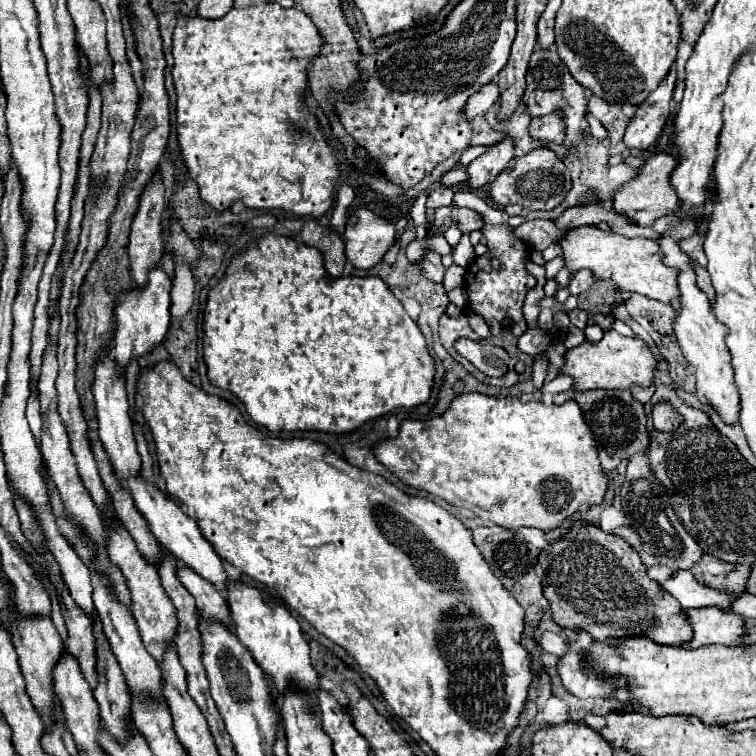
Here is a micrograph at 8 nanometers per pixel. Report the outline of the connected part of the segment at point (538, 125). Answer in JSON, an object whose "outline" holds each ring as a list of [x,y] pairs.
{"outline":[[[557,113],[545,115],[545,117],[535,117],[529,123],[529,135],[537,141],[543,143],[557,143],[561,145],[563,139],[563,127],[561,127],[561,117]]]}

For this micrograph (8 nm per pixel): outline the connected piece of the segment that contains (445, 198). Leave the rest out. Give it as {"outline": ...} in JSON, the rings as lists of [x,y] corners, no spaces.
{"outline":[[[437,187],[431,191],[429,199],[427,199],[427,207],[431,209],[439,209],[443,205],[453,205],[453,189],[451,187]]]}

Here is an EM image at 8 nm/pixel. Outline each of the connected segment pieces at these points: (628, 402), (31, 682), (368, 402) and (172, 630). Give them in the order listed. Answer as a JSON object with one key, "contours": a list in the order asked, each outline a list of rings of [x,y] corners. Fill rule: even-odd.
{"contours":[[[[593,389],[593,391],[567,391],[561,393],[553,399],[553,403],[563,403],[565,399],[573,399],[577,401],[577,405],[583,411],[585,423],[589,425],[597,447],[607,451],[609,457],[613,457],[615,461],[623,461],[623,459],[631,459],[637,453],[645,453],[647,445],[649,445],[649,433],[647,433],[647,417],[645,417],[645,409],[643,403],[637,401],[629,389],[623,391],[609,391],[609,389]]],[[[23,617],[19,623],[15,623],[11,627],[11,639],[13,639],[15,651],[19,655],[19,665],[21,665],[25,683],[27,683],[27,695],[29,695],[31,703],[35,705],[35,709],[39,711],[45,729],[51,729],[55,723],[55,715],[61,713],[61,705],[57,703],[57,697],[53,691],[53,671],[55,671],[55,665],[61,659],[61,651],[63,651],[61,637],[57,635],[57,629],[53,627],[51,619],[39,619],[39,617],[25,619]]],[[[265,233],[255,241],[255,245],[247,245],[243,251],[233,255],[225,275],[221,281],[209,291],[207,305],[203,311],[203,359],[207,363],[207,375],[209,381],[215,387],[227,389],[233,395],[237,395],[245,407],[249,417],[257,423],[267,427],[269,431],[295,431],[295,429],[321,429],[329,433],[345,433],[353,431],[367,419],[381,417],[389,413],[393,407],[415,407],[421,403],[427,403],[433,387],[433,375],[435,375],[435,363],[429,355],[427,343],[415,321],[405,313],[401,301],[391,293],[385,281],[379,277],[329,277],[329,273],[323,267],[323,255],[317,251],[317,247],[309,247],[305,243],[295,243],[289,237]]],[[[115,527],[107,535],[109,535],[109,545],[107,545],[109,557],[113,559],[113,563],[117,563],[117,567],[121,567],[121,571],[127,579],[127,587],[129,587],[131,597],[133,597],[133,617],[137,621],[143,645],[153,655],[153,659],[161,661],[163,653],[175,643],[175,637],[177,637],[179,625],[177,625],[175,607],[169,601],[169,595],[165,595],[165,589],[161,587],[157,567],[145,563],[145,559],[141,557],[141,553],[135,547],[131,535],[123,527]]]]}

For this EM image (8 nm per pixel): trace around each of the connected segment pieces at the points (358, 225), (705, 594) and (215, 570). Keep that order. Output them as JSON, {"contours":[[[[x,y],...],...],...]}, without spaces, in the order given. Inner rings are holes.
{"contours":[[[[357,209],[347,219],[343,241],[347,259],[357,269],[371,269],[395,243],[395,225],[369,209]]],[[[677,571],[669,579],[659,581],[659,587],[675,597],[683,609],[699,609],[699,607],[729,607],[729,603],[735,599],[729,593],[703,587],[695,581],[695,577],[689,571]]],[[[137,477],[133,481],[129,481],[129,491],[133,495],[133,501],[135,501],[135,507],[139,509],[139,513],[147,519],[149,523],[149,529],[151,533],[157,537],[157,541],[169,551],[173,553],[179,561],[183,561],[187,567],[191,567],[197,575],[201,575],[203,579],[207,579],[209,583],[213,583],[219,591],[223,591],[229,583],[229,577],[225,573],[225,567],[223,567],[223,559],[215,553],[213,545],[203,537],[201,529],[197,527],[197,523],[185,515],[181,511],[181,507],[169,499],[163,491],[159,491],[157,487],[153,487],[151,483],[147,483],[145,479]]]]}

